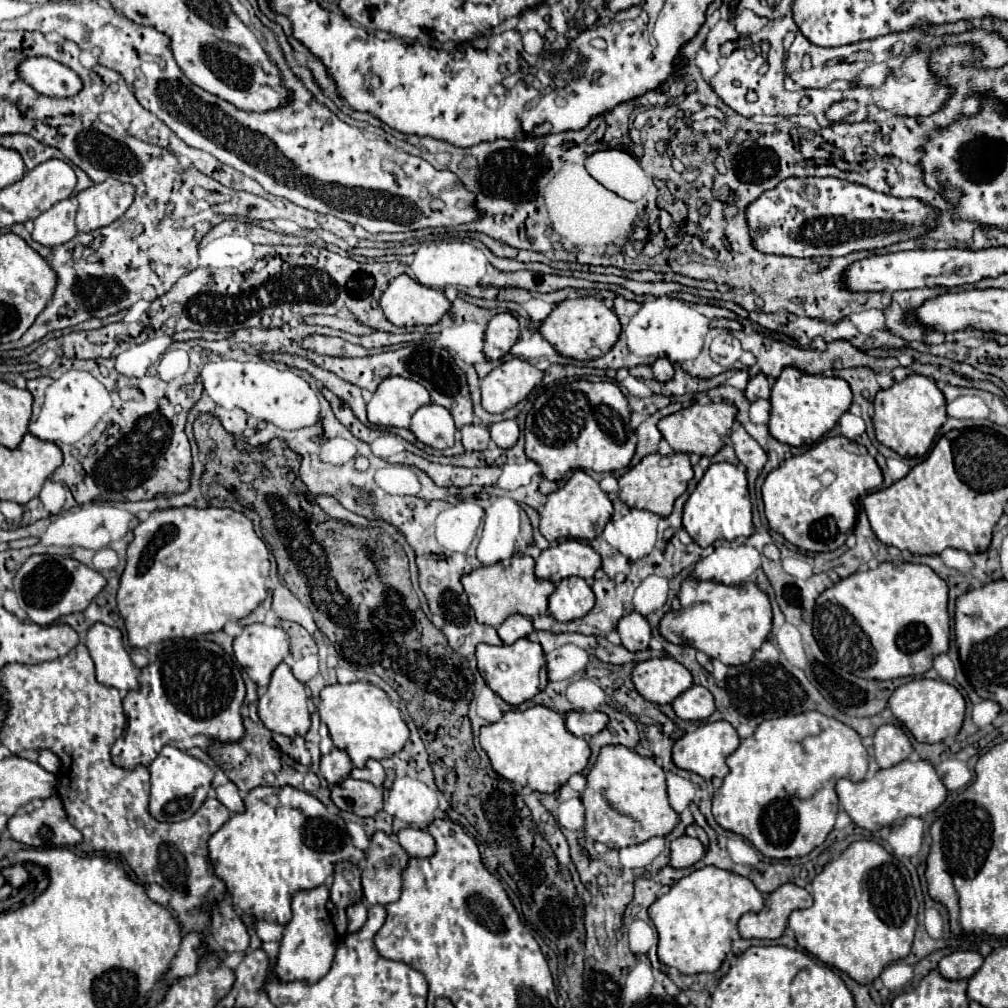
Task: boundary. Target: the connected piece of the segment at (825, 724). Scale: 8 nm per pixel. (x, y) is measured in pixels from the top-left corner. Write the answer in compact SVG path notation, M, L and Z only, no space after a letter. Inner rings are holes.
M809 711L763 721L757 731L751 737L743 739L737 751L727 757L727 765L729 775L723 779L723 785L713 797L715 821L727 831L743 835L765 857L795 859L809 855L825 841L825 837L833 829L839 807L835 783L841 777L853 783L865 779L867 749L863 747L857 731L853 731L851 727L823 713Z

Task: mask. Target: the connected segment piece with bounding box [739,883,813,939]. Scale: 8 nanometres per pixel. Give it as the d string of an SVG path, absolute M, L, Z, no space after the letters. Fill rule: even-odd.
M793 883L775 889L759 913L745 913L739 919L739 935L743 939L777 939L787 927L787 917L795 909L807 909L813 897L807 889Z

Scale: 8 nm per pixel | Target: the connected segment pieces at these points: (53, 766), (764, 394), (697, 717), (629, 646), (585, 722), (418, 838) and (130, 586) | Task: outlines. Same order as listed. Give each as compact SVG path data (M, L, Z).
M39 751L39 765L49 771L49 773L57 773L59 771L59 757L51 751Z
M763 373L749 379L749 385L745 389L745 397L751 403L757 401L757 399L769 399L769 395L771 395L771 385L767 383L767 377Z
M693 685L673 701L673 711L683 721L703 721L715 711L713 695L705 687Z
M629 613L623 619L619 619L617 633L621 637L621 645L631 653L645 651L649 647L651 627L649 627L647 619L639 613Z
M571 711L565 723L567 723L569 733L573 733L575 737L593 737L599 731L603 731L603 727L607 725L607 715L601 711L595 711L595 713Z
M405 827L397 833L397 839L399 839L399 845L415 859L425 859L435 853L435 839L423 829Z
M181 507L181 509L167 509L167 511L153 511L147 521L139 523L135 527L135 539L127 547L127 565L121 575L121 585L117 591L117 607L119 615L125 621L127 627L127 637L131 647L149 647L149 643L159 643L165 639L181 639L181 637L195 637L195 635L205 635L205 633L215 633L221 631L229 621L239 621L253 613L267 597L265 581L269 575L269 551L265 543L257 537L253 523L239 511L233 509L217 509L217 507L207 507L207 509L195 509L195 507Z

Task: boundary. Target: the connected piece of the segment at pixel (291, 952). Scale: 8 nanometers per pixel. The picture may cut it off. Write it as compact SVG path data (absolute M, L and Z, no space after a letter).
M325 887L299 891L293 897L293 903L291 903L293 919L285 925L281 949L275 965L275 975L279 977L279 981L287 983L287 981L299 979L307 983L317 983L323 975L327 975L337 949L337 931L331 925L329 913L325 909L327 901L329 901L329 891Z

